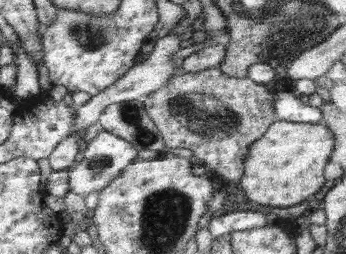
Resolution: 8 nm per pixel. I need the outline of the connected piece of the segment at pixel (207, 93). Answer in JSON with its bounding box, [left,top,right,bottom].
[142,67,279,183]

